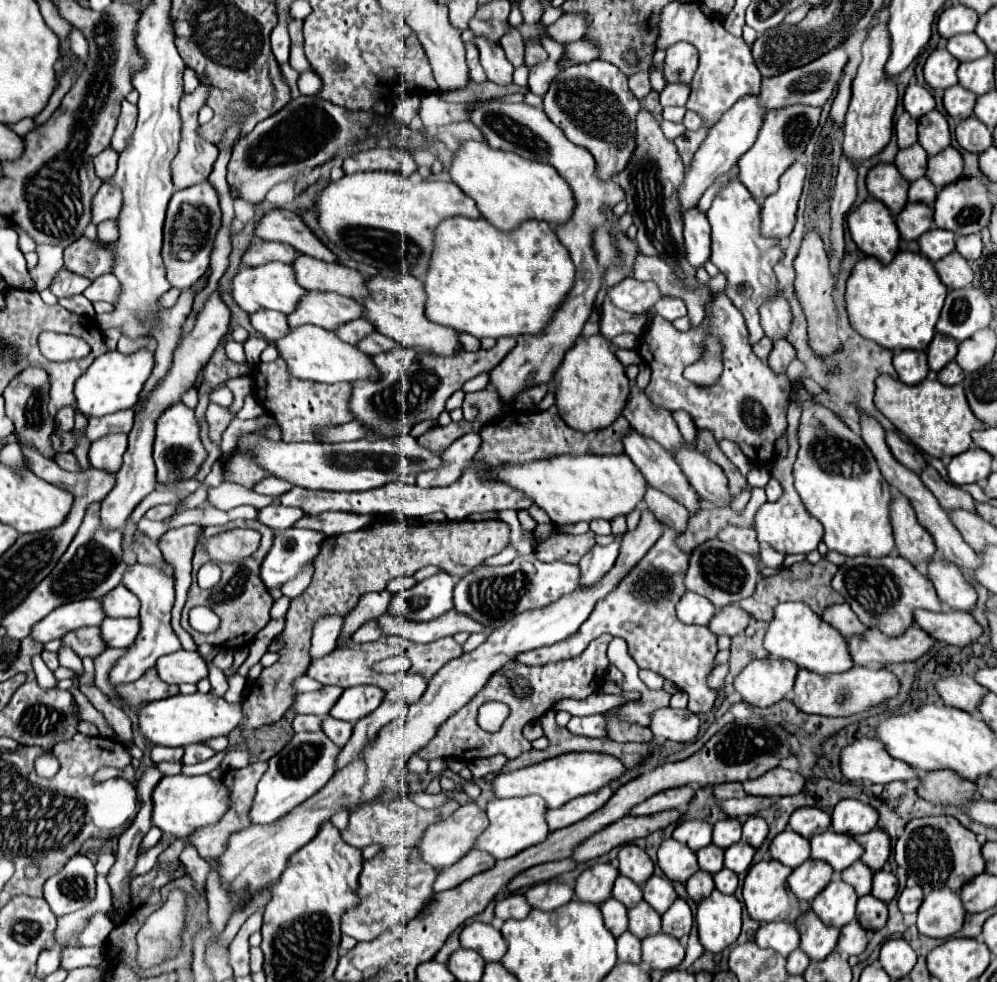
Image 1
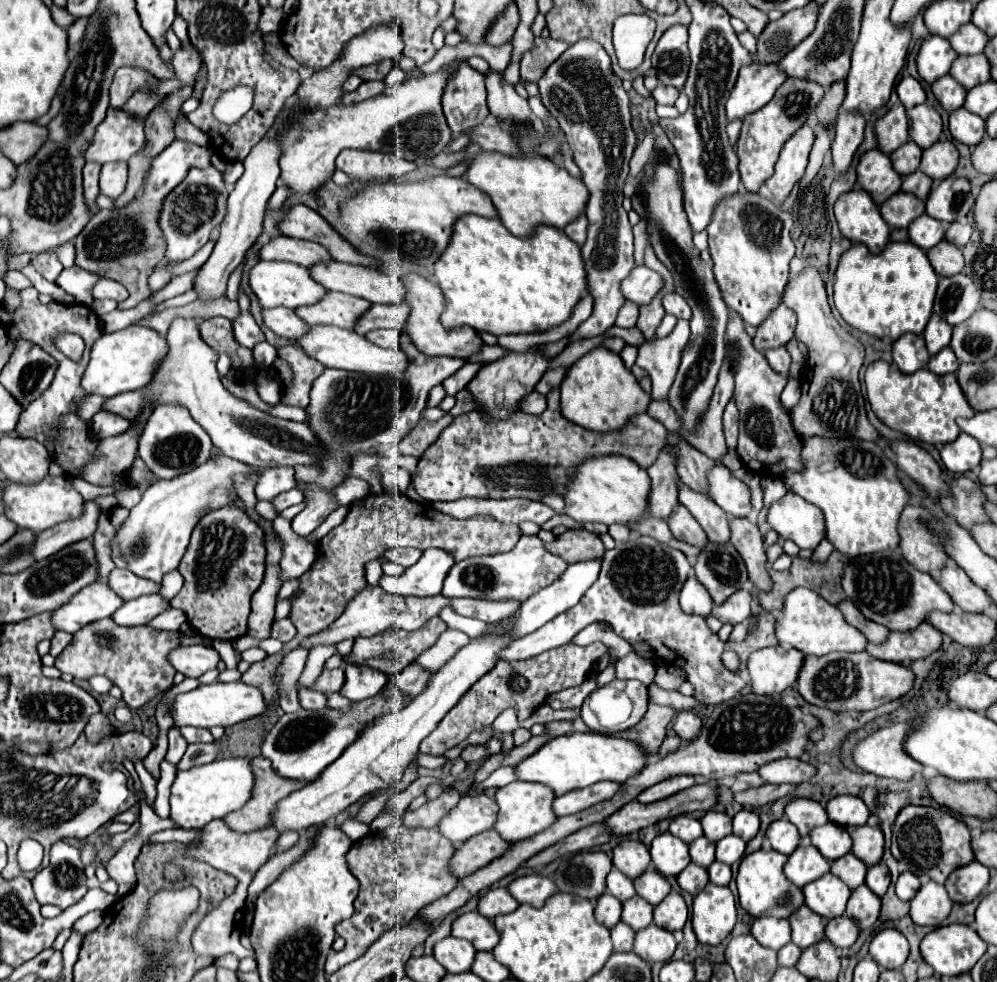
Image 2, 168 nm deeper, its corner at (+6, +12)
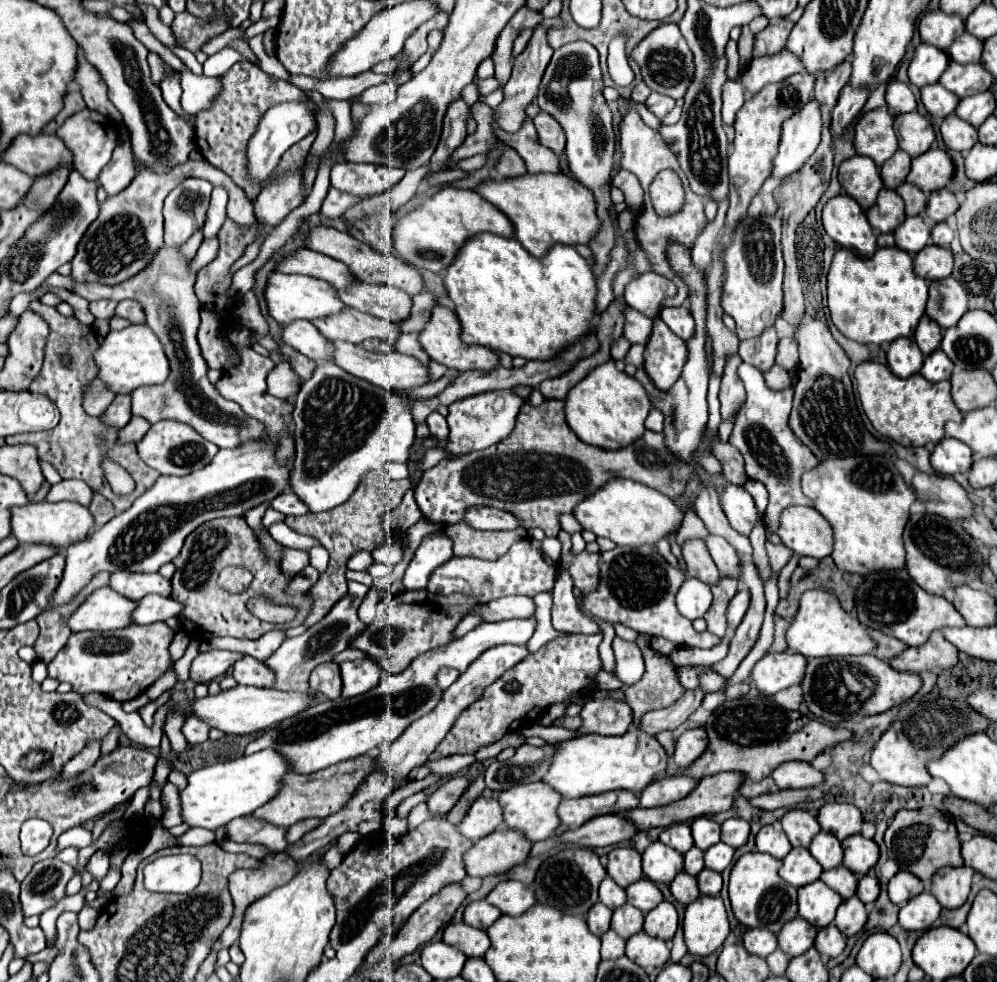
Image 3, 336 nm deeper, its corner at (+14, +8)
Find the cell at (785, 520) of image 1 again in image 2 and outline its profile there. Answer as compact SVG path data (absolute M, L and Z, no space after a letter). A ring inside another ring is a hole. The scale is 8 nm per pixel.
M786 493L774 503L766 521L780 537L794 541L800 549L816 549L824 539L824 515L794 493Z

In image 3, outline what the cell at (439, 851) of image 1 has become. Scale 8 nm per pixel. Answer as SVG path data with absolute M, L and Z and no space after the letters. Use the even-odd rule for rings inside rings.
M478 797L472 803L472 807L468 809L468 813L464 815L464 819L456 825L456 829L466 839L474 841L474 839L486 837L500 825L502 825L502 809L500 809L498 801Z

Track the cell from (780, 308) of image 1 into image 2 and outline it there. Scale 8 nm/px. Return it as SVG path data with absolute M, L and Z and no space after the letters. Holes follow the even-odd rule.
M778 305L776 311L758 327L754 335L754 347L764 353L768 349L776 349L786 345L794 337L796 315L786 309L786 305Z

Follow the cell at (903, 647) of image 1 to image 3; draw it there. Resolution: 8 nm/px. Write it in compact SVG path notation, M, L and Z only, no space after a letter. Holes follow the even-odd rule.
M934 631L928 641L920 647L908 647L900 655L890 659L890 667L896 671L928 671L934 667L948 669L958 663L958 649L942 637L940 631Z

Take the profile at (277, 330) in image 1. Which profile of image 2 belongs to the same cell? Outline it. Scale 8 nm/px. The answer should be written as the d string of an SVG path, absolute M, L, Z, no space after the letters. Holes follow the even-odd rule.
M276 307L276 309L264 309L264 323L280 337L286 337L290 341L298 341L300 337L304 337L304 333L308 333L308 323L302 321L300 317L296 317L294 309L284 309L284 307Z

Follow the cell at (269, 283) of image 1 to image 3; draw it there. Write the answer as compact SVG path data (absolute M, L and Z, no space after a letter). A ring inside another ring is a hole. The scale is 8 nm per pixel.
M270 273L268 283L264 289L264 297L268 303L268 313L278 323L288 323L292 319L316 319L326 317L332 313L338 313L342 307L346 307L334 293L334 287L326 281L308 277L308 275L284 275L284 273Z

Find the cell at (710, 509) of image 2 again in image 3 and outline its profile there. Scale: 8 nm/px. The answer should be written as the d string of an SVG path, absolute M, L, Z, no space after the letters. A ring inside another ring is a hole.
M708 535L704 539L720 575L728 575L728 577L736 577L740 575L740 561L738 561L738 555L736 555L736 549L724 539L724 537L718 537L718 535Z

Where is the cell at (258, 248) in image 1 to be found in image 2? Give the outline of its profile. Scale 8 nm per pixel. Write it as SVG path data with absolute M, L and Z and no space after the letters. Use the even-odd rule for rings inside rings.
M280 235L272 239L268 245L260 249L260 259L264 261L290 261L302 267L312 267L318 263L330 261L328 249L314 241L302 241L302 239L290 239L286 235Z

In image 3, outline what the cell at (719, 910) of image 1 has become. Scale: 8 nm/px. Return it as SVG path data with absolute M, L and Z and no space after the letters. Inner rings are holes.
M700 895L686 907L684 915L684 939L688 953L710 955L714 953L730 933L728 915L722 899L716 895Z

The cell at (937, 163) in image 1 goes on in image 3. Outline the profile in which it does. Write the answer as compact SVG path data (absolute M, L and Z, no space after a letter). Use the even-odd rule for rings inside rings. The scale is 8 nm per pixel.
M932 147L924 155L912 159L912 171L906 181L922 189L924 193L932 193L946 187L946 183L952 179L952 173L954 165L948 153L944 149Z

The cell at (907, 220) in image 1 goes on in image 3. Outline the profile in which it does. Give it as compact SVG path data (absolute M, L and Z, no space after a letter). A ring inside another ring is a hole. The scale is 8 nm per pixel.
M882 189L876 205L866 213L868 213L870 225L874 229L880 229L880 233L892 233L906 219L904 201L892 189Z

